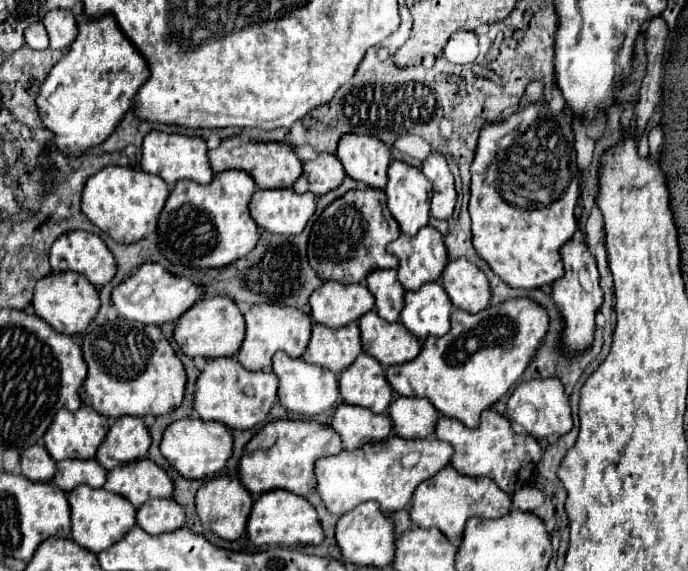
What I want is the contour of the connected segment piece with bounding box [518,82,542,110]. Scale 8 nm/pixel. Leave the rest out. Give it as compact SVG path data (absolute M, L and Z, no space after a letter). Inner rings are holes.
M530 82L528 88L526 88L526 94L522 96L522 100L520 100L520 104L518 104L518 110L526 108L526 106L530 106L530 104L536 104L540 98L542 98L542 86L540 86L538 82Z

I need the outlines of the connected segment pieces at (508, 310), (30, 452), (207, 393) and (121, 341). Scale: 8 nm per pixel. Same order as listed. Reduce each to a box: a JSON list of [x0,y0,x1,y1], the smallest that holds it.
[[386,298,548,428],[20,444,56,482],[194,358,278,430],[82,320,186,418]]

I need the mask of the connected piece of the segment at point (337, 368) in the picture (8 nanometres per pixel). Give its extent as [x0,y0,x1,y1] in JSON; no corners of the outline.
[302,322,362,374]

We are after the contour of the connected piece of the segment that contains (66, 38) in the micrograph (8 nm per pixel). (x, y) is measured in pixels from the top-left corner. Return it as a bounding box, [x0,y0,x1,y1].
[44,10,78,50]

